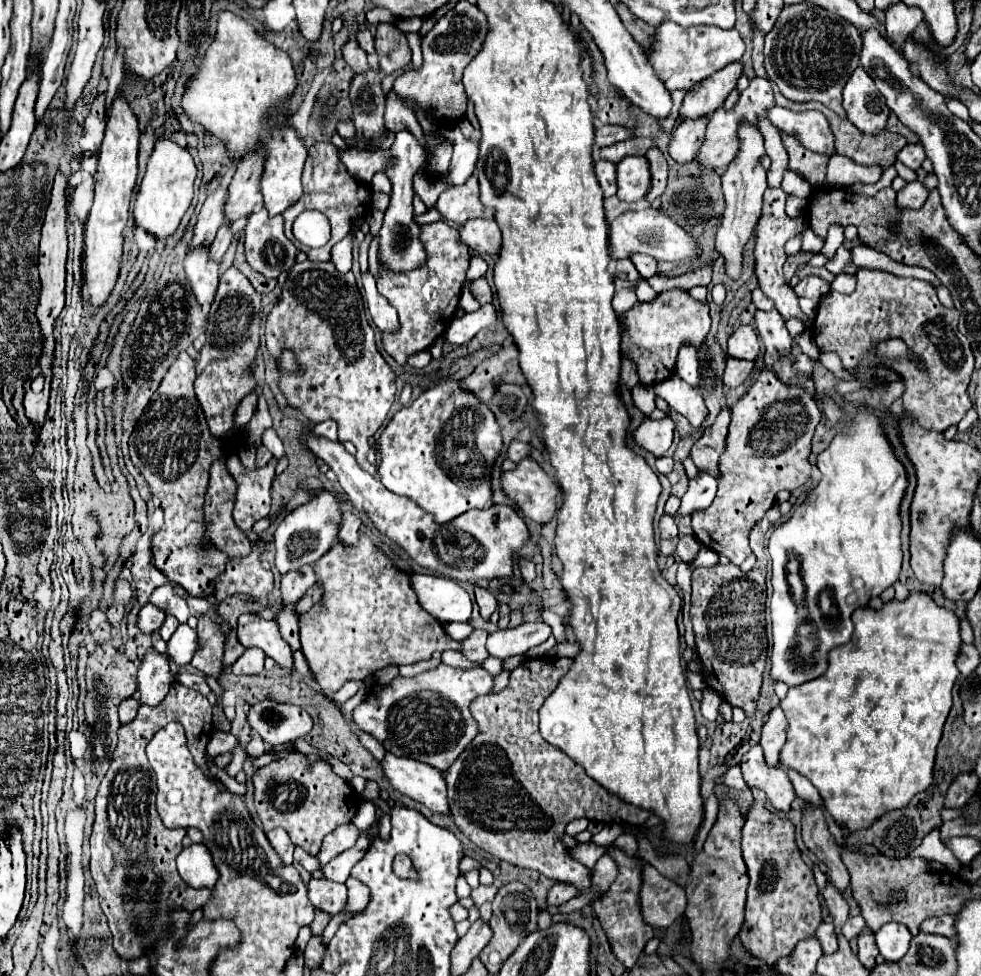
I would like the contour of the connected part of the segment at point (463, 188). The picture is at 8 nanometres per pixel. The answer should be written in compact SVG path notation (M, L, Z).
M472 175L464 185L448 187L446 191L442 191L434 207L446 221L454 225L462 225L464 221L476 217L494 217L494 211L486 209L480 203L480 187L476 175Z

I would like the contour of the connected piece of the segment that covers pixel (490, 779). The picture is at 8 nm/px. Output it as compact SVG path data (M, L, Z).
M566 657L524 659L510 673L510 683L504 691L496 695L476 697L474 703L470 703L470 711L478 723L478 735L476 739L472 739L470 747L466 747L462 755L458 755L456 763L444 773L444 777L448 783L452 819L458 825L458 829L466 837L470 837L472 843L476 843L482 851L502 861L538 871L556 881L574 883L582 893L586 893L592 887L592 871L568 855L568 849L562 845L564 827L578 817L604 823L642 825L650 817L650 813L610 795L592 777L588 777L586 771L580 765L576 765L566 753L542 739L538 731L538 707L554 691L554 687L562 679L562 675L566 675L570 665L572 661Z

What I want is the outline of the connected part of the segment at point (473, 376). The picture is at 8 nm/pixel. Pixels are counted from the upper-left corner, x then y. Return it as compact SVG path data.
M514 343L484 359L466 379L460 381L460 387L462 391L470 391L482 403L488 403L500 381L516 383L520 387L526 385L526 379L518 365L518 349Z

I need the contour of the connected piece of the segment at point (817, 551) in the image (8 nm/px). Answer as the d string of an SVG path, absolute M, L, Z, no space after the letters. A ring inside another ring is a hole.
M854 411L850 421L846 423L842 435L834 437L830 447L818 455L818 469L822 473L820 483L816 489L808 493L808 497L794 509L792 517L780 523L768 541L768 551L772 557L772 601L770 601L770 613L772 613L772 665L770 665L770 679L774 683L786 683L788 687L802 685L806 681L812 681L820 677L828 667L828 653L834 647L840 647L852 639L854 625L852 625L852 611L858 607L866 607L872 597L878 597L884 589L894 585L900 575L900 563L902 563L902 549L900 549L900 501L904 497L906 489L906 471L900 465L900 461L894 457L890 443L886 441L880 419L874 413L868 411ZM794 555L800 563L800 577L804 581L806 593L804 603L796 605L792 599L792 593L788 591L786 581L786 561ZM802 623L808 623L816 627L818 645L812 655L812 667L794 667L788 659L790 649L796 645L798 627Z

